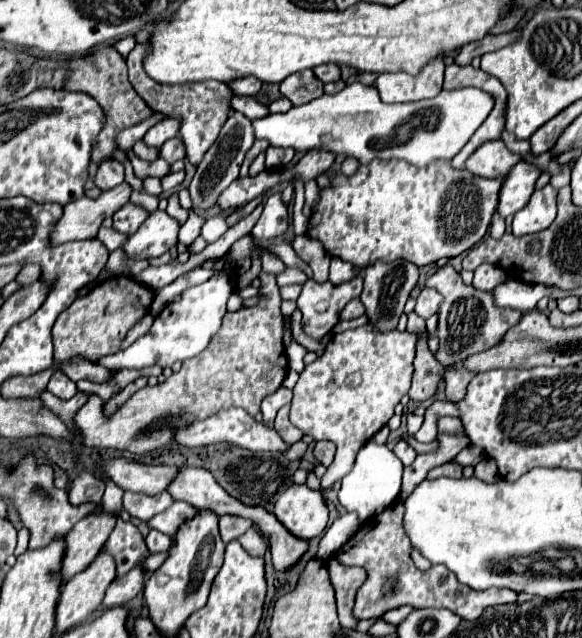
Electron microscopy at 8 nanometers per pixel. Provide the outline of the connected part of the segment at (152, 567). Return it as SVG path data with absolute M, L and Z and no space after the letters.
M168 551L152 554L142 563L141 566L147 573L149 573L148 575L151 575L157 570L157 568L159 568L159 566L161 566L161 564L163 564L167 556Z

